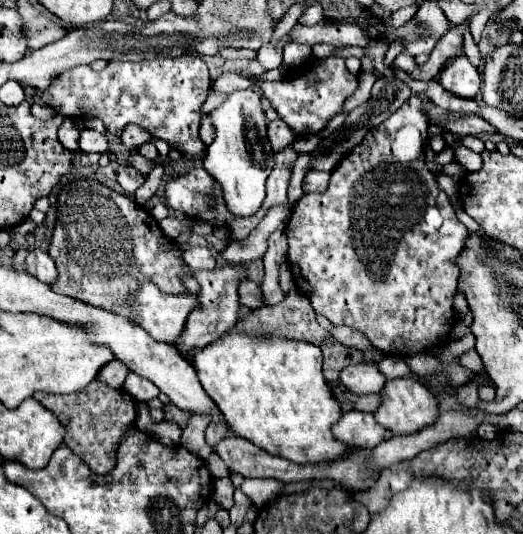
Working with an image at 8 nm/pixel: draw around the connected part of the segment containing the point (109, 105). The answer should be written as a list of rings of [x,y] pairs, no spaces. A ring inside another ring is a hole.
[[[183,54],[177,58],[161,58],[161,64],[157,60],[109,62],[101,72],[93,70],[91,66],[77,66],[59,74],[51,82],[51,86],[41,92],[39,100],[41,104],[53,108],[57,114],[67,118],[99,118],[105,124],[105,128],[115,136],[121,136],[127,124],[137,124],[145,128],[151,136],[173,144],[173,148],[177,148],[181,154],[201,156],[205,154],[205,144],[199,138],[199,122],[201,122],[199,110],[209,94],[209,88],[211,88],[211,80],[209,80],[207,64],[199,56]]]

